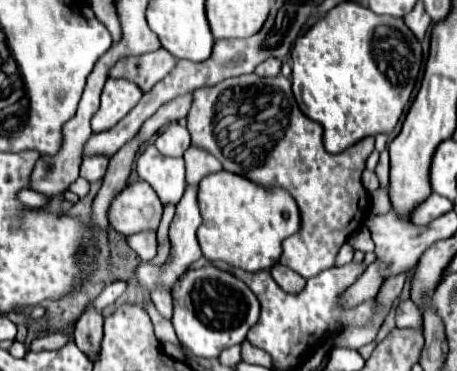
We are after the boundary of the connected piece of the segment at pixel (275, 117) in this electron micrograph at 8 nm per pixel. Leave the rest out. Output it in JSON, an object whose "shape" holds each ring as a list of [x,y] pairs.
{"shape":[[[257,74],[237,76],[215,84],[215,88],[199,88],[199,92],[195,92],[193,96],[195,100],[187,114],[191,144],[211,152],[223,164],[223,170],[245,176],[261,186],[281,186],[295,198],[301,214],[301,228],[295,236],[283,240],[283,254],[279,262],[295,270],[303,278],[317,276],[319,272],[331,268],[335,264],[339,248],[369,214],[369,194],[361,184],[361,172],[365,170],[367,156],[373,152],[375,138],[367,136],[341,154],[329,154],[323,148],[321,124],[303,116],[293,98],[291,82],[281,74],[273,78],[261,78]]]}

